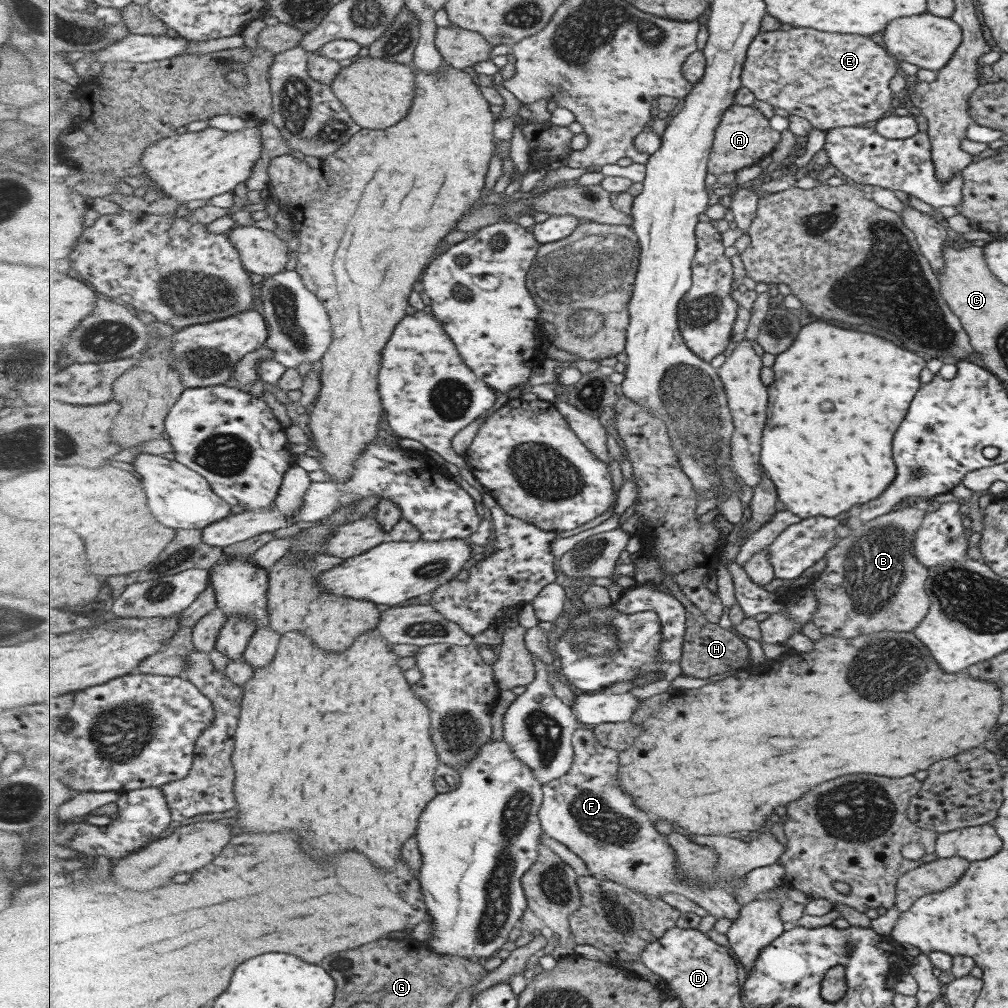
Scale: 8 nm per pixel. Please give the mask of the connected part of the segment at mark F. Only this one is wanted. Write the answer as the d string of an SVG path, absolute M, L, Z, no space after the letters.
M593 729L574 733L574 750L574 766L569 773L543 786L544 802L538 816L542 821L544 834L567 844L567 848L585 862L590 874L595 877L625 885L647 898L661 898L667 892L681 894L706 909L716 919L737 920L741 916L743 905L737 903L729 890L711 886L703 880L699 882L691 878L683 868L679 868L679 854L673 846L669 846L667 836L659 834L653 826L653 820L645 812L635 810L633 798L619 788L619 751L601 744Z

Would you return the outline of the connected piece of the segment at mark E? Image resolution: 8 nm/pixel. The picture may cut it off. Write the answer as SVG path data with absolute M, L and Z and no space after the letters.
M792 27L787 31L762 30L756 36L748 50L742 83L755 93L758 100L782 108L790 115L802 116L811 123L811 128L827 131L843 126L859 126L888 114L893 94L887 84L897 71L897 60L869 37Z

